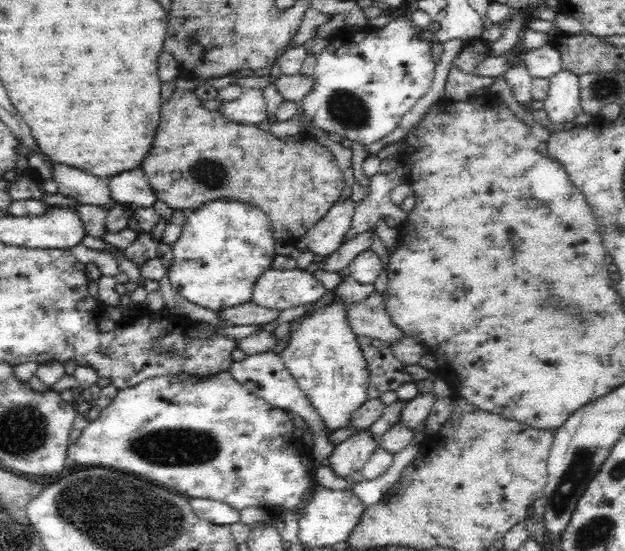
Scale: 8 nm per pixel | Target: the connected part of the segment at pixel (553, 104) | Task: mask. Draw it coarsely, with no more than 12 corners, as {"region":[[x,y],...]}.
{"region":[[551,76],[544,111],[553,124],[581,114],[580,80]]}

